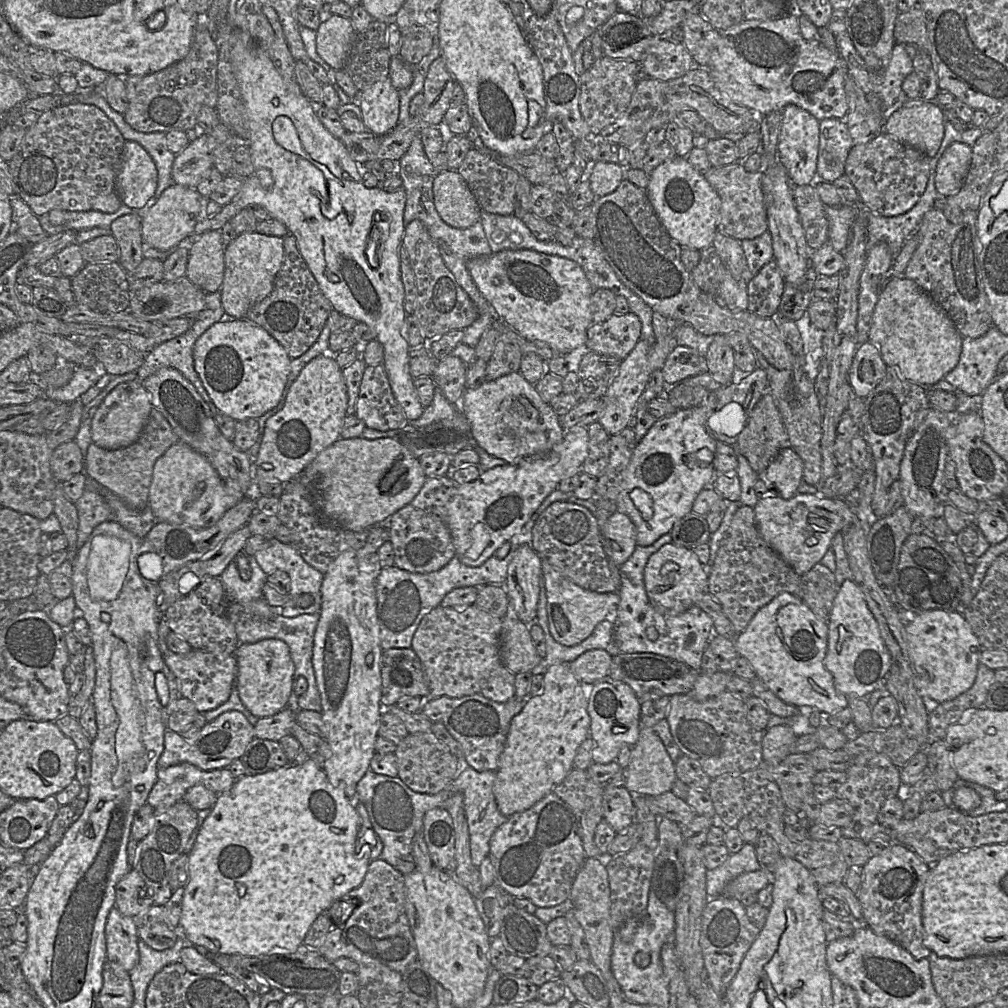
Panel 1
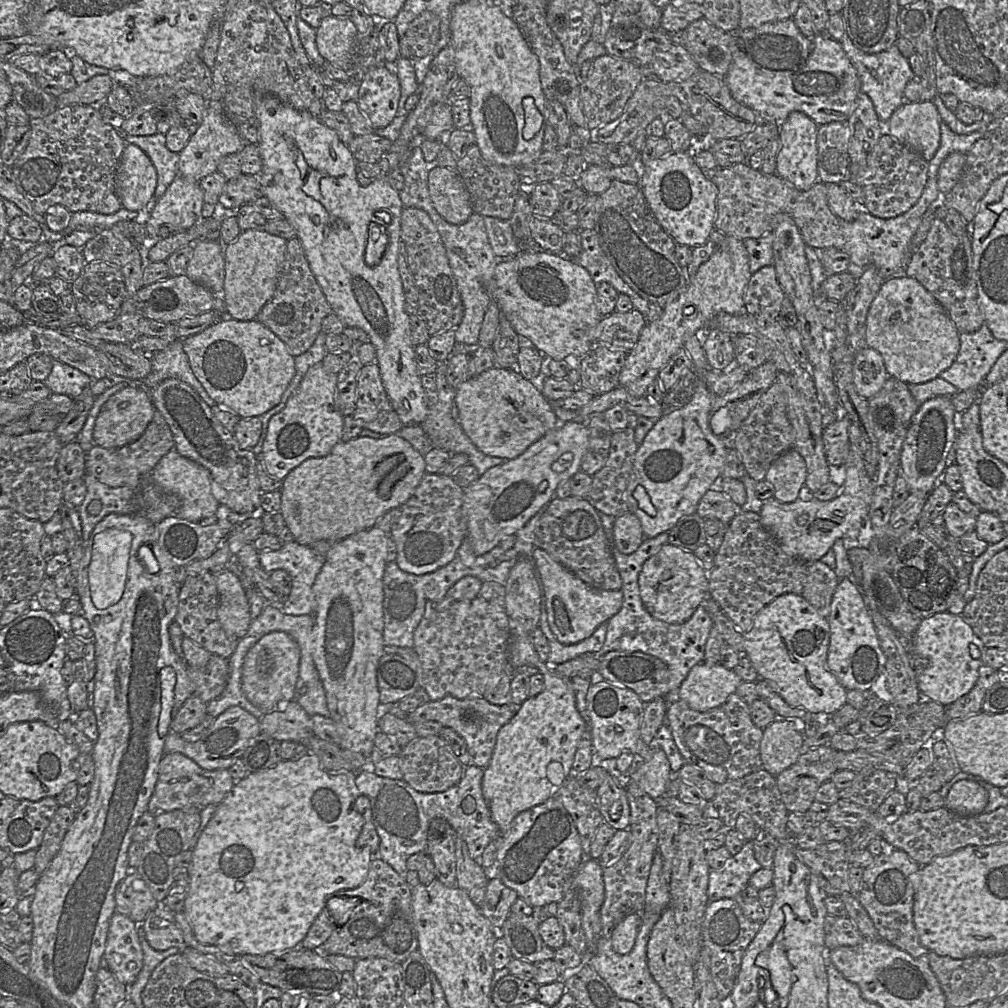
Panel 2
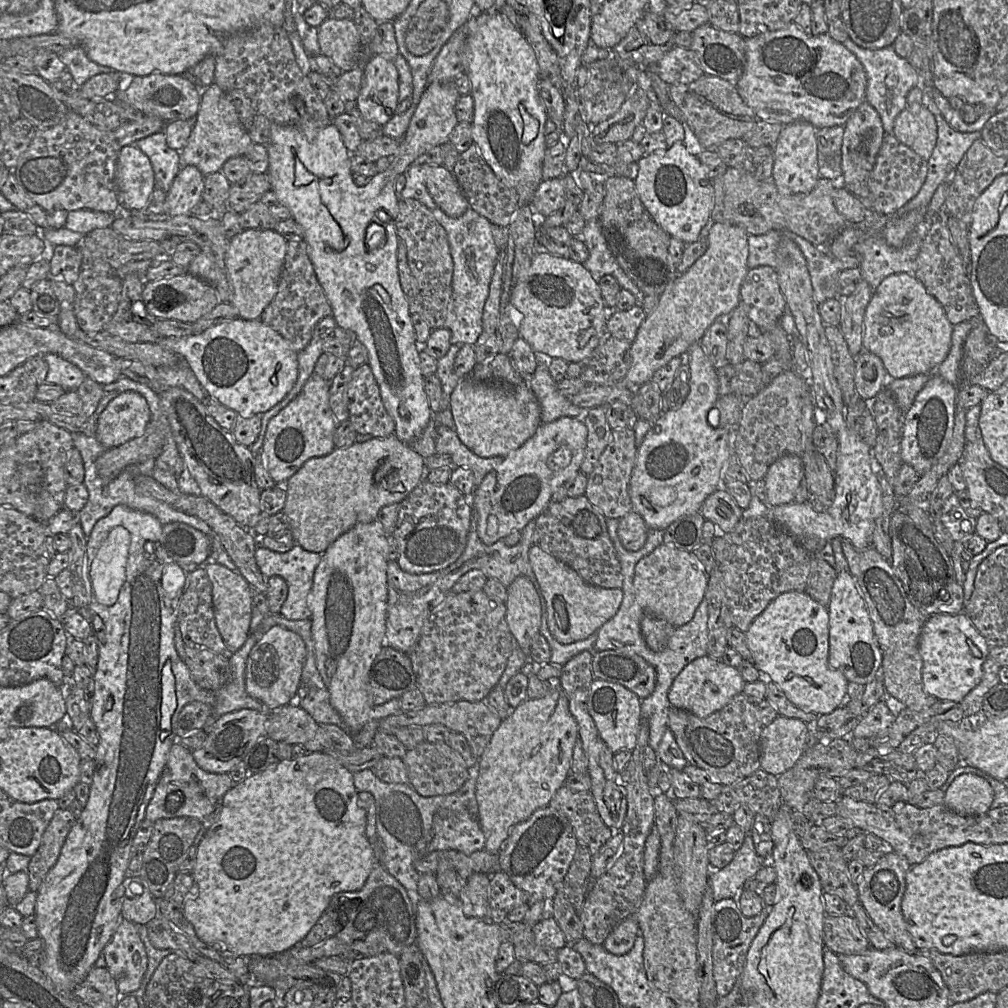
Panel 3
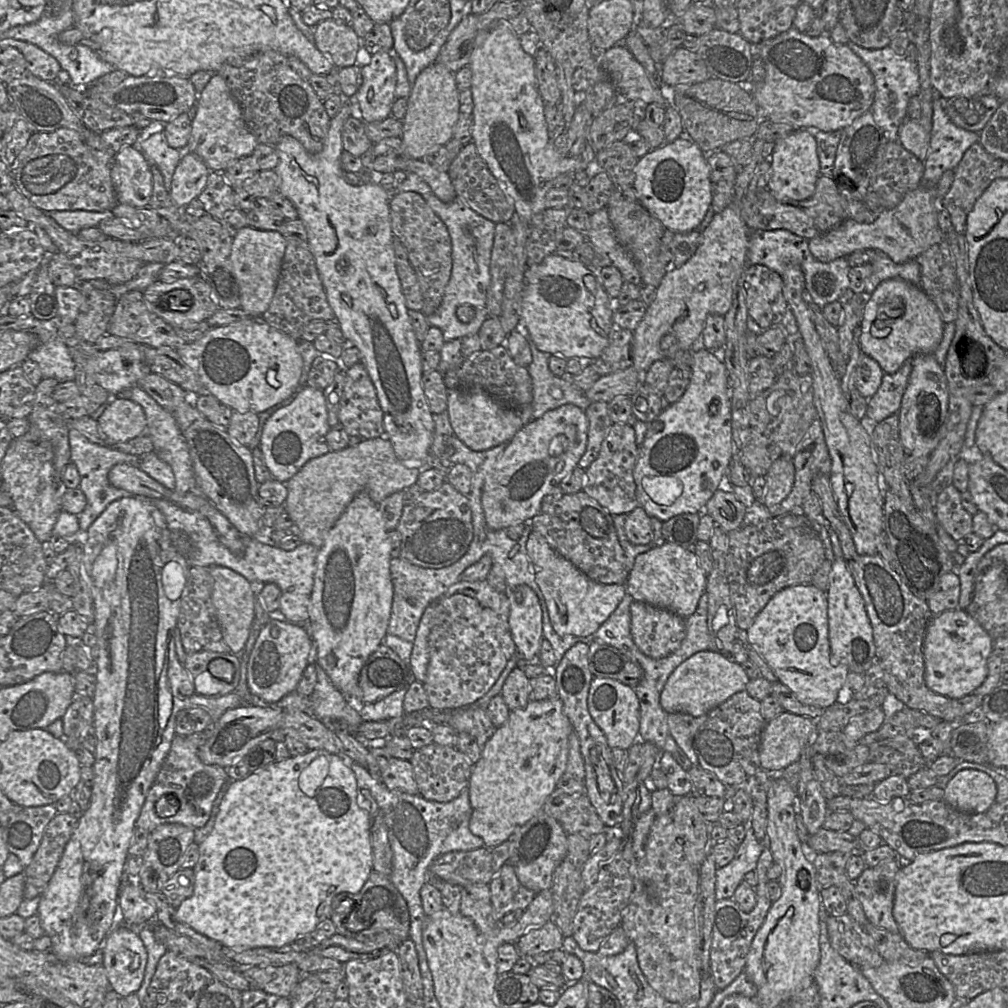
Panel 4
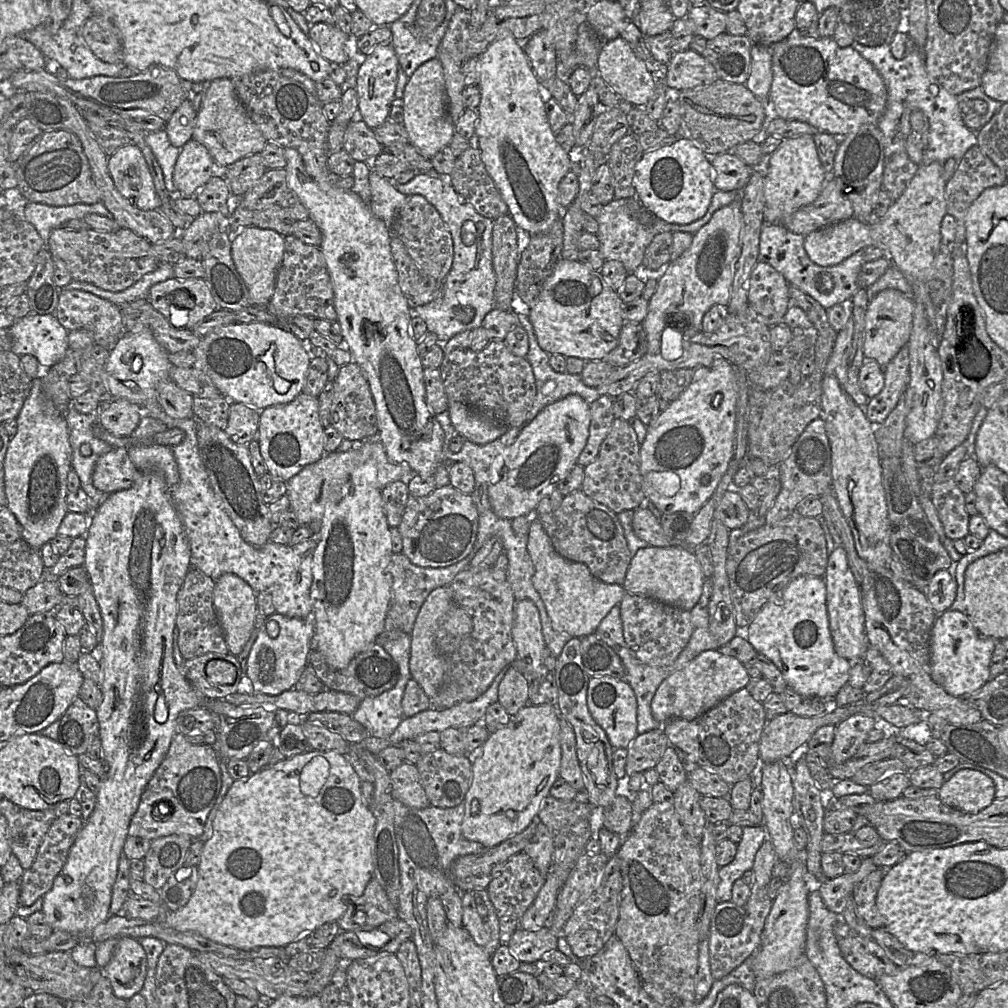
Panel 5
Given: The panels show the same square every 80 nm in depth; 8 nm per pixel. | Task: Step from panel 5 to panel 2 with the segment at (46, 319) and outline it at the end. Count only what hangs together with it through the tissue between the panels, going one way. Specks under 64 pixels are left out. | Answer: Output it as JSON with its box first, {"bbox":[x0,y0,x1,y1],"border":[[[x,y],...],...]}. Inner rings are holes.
{"bbox":[44,360,93,398],"border":[[[52,360],[52,369],[44,384],[51,394],[63,394],[76,398],[84,388],[90,387],[93,379],[78,369],[59,360]]]}

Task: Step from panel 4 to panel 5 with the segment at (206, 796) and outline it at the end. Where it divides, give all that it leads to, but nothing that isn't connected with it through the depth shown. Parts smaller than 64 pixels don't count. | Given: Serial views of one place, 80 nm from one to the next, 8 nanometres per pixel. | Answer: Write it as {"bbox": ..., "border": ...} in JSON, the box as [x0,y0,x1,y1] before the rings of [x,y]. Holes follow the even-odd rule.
{"bbox":[128,733,222,840],"border":[[[176,733],[163,761],[147,783],[132,816],[128,836],[138,836],[148,840],[172,834],[185,834],[193,840],[203,831],[210,811],[214,807],[222,786],[222,774],[219,757],[212,746],[193,745],[182,733]],[[161,801],[167,801],[172,813],[166,819],[157,819],[153,815],[154,807]]]}

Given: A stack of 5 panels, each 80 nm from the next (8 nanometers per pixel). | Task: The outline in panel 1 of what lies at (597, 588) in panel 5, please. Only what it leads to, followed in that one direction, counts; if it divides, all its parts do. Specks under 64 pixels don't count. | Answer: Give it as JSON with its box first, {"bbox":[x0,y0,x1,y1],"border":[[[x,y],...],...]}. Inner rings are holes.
{"bbox":[541,558,620,646],"border":[[[541,558],[541,566],[547,596],[549,629],[558,643],[565,646],[580,644],[600,622],[617,610],[620,602],[618,592],[598,593],[587,590],[561,575],[546,558]]]}

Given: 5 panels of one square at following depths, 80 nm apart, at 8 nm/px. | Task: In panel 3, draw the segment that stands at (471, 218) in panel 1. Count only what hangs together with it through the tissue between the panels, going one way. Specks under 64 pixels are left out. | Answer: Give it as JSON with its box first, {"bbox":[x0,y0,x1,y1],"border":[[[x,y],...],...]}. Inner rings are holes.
{"bbox":[420,165,470,218],"border":[[[420,165],[426,188],[437,206],[449,217],[458,218],[470,207],[455,176],[443,165]]]}

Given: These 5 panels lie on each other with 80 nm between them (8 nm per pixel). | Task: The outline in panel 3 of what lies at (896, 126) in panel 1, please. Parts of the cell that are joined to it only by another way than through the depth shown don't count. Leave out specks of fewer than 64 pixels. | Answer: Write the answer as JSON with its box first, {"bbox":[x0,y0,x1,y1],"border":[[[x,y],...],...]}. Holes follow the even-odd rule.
{"bbox":[893,105,937,161],"border":[[[923,105],[907,106],[894,120],[893,135],[927,161],[937,141],[935,116]]]}

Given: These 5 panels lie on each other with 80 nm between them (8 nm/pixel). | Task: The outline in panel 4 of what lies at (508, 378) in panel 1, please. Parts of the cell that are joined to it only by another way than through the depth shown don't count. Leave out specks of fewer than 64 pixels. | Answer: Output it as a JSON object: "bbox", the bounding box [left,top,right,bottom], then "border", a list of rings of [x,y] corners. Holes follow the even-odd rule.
{"bbox":[447,389,524,451],"border":[[[447,389],[447,411],[454,435],[468,448],[484,451],[509,442],[524,426],[518,413],[483,390]]]}

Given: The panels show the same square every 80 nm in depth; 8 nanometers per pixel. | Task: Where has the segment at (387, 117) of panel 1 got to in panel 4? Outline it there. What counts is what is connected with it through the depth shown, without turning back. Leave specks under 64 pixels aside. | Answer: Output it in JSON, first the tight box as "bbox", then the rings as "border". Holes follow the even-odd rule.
{"bbox":[353,51,396,123],"border":[[[378,51],[373,54],[370,62],[361,67],[361,84],[353,100],[359,118],[372,123],[391,116],[396,82],[393,52]]]}

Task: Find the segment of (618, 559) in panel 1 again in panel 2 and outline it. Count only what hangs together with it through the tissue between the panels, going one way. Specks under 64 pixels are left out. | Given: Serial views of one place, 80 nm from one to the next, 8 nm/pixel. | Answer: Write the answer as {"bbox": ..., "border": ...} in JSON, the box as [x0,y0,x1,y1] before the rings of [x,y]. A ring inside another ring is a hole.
{"bbox":[613,511,645,554],"border":[[[630,511],[615,518],[613,536],[617,549],[623,554],[635,552],[645,539],[640,520]]]}

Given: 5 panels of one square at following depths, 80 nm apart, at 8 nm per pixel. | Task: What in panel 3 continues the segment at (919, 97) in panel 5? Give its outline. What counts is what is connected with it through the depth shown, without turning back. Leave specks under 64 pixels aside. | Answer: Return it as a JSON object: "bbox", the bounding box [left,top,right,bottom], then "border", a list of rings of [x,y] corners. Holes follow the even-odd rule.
{"bbox":[842,37,981,215],"border":[[[849,37],[842,43],[861,63],[866,74],[866,101],[880,116],[884,132],[893,135],[894,120],[907,107],[907,94],[920,84],[920,74],[906,58],[901,58],[893,46],[866,49],[856,45]],[[934,114],[937,141],[927,162],[926,179],[917,195],[894,215],[912,210],[927,210],[933,194],[942,183],[949,183],[952,175],[972,143],[981,138],[981,131],[962,133],[954,130],[942,114]]]}

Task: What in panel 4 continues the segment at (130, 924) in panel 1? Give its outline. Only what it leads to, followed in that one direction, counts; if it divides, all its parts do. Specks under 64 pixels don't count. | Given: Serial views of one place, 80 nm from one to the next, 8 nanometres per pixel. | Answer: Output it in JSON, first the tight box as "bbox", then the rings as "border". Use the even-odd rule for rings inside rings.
{"bbox":[104,924,147,997],"border":[[[125,924],[116,925],[104,940],[105,968],[111,988],[121,997],[137,993],[145,977],[147,950],[139,934]]]}

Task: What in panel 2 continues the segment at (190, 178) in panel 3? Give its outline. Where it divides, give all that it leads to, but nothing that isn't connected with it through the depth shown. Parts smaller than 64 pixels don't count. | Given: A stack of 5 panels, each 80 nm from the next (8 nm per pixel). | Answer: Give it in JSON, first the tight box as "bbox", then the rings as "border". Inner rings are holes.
{"bbox":[140,176,203,240],"border":[[[177,176],[165,193],[158,199],[152,212],[150,214],[142,214],[140,221],[145,223],[149,238],[161,240],[192,227],[201,217],[203,204],[203,191],[199,182],[183,176]]]}

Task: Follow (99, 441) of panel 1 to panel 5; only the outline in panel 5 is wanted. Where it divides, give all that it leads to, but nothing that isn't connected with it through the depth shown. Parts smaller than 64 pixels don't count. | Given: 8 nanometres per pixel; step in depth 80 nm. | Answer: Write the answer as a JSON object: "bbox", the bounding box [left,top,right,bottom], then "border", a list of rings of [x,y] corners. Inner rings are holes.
{"bbox":[98,399,141,437],"border":[[[116,399],[98,416],[98,425],[116,437],[129,437],[141,418],[138,405],[127,399]]]}

